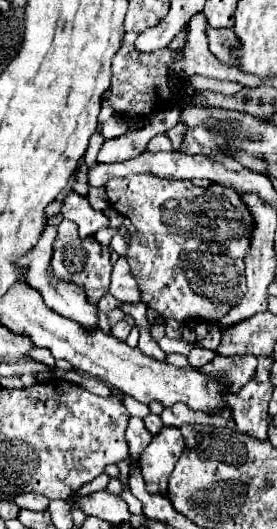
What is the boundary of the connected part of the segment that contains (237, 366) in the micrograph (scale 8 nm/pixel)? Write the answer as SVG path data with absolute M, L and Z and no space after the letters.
M251 354L243 356L215 356L211 364L205 364L205 372L227 372L231 376L231 390L239 392L239 386L247 384L251 376L255 376L257 368L257 358Z

